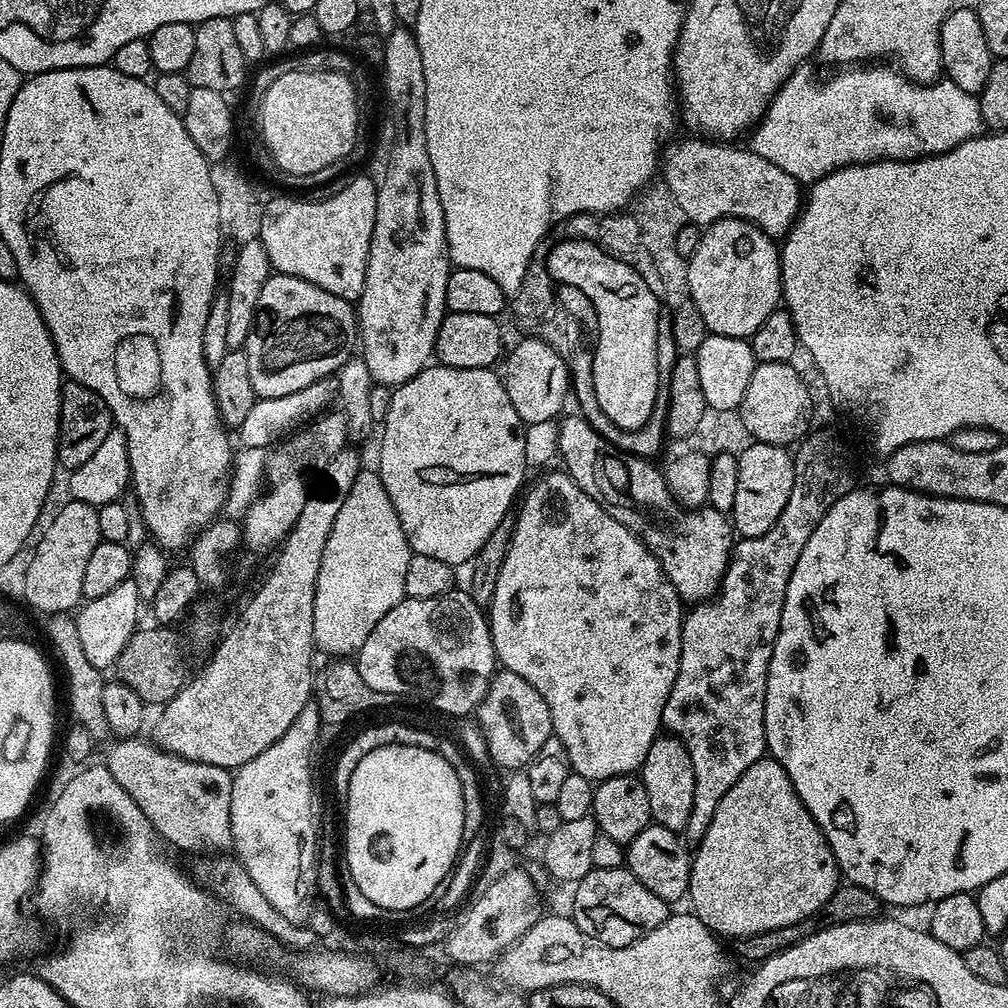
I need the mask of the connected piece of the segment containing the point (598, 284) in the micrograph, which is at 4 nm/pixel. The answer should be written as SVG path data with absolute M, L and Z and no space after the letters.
M561 239L558 244L554 245L548 252L548 265L546 271L557 285L566 288L577 288L582 290L582 294L586 294L586 298L590 298L590 302L596 311L596 353L594 354L594 394L598 398L598 406L602 410L602 414L606 414L606 418L610 418L610 422L614 422L622 430L627 432L639 432L645 427L649 418L656 412L656 399L658 398L658 382L660 381L660 367L658 366L658 346L660 345L660 318L662 315L662 304L657 300L656 296L646 286L646 282L630 267L626 262L619 261L618 258L612 256L608 252L604 252L597 243L589 240L568 240Z

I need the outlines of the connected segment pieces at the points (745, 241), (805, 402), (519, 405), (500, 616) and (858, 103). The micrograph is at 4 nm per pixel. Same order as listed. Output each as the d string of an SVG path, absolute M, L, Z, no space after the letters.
M726 218L709 225L707 240L700 246L692 261L692 290L695 297L691 304L698 306L702 322L706 322L709 333L714 336L729 336L739 340L750 338L770 318L770 314L781 303L780 248L777 241L765 234L758 226L745 220Z
M766 362L757 363L754 374L750 374L750 386L746 386L746 395L742 397L738 411L755 443L792 446L803 441L809 431L812 412L814 416L812 403L812 393L791 362Z
M521 338L503 357L504 372L502 379L506 394L510 394L510 403L518 410L518 418L525 425L534 422L556 420L561 415L560 407L570 396L570 381L565 357L559 356L544 340Z
M552 472L530 488L523 493L519 501L510 550L502 562L498 586L494 586L494 598L486 612L488 626L492 630L492 645L496 651L496 659L507 671L518 674L518 678L526 678L526 682L530 682L530 686L534 686L534 690L542 694L550 708L553 733L562 742L562 746L566 746L566 754L570 754L570 766L574 772L593 782L615 776L627 776L640 769L650 746L662 732L662 710L666 706L666 698L670 698L674 678L678 678L680 639L684 621L681 598L674 590L670 578L666 578L658 558L641 542L639 536L622 526L622 522L610 518L610 514L606 514L606 510L602 510L602 506L594 502L590 494L583 492L568 477L567 472Z
M808 66L797 68L796 73L777 90L763 120L750 133L751 151L786 170L786 174L799 180L801 185L811 186L823 176L851 164L937 156L985 131L977 93L962 90L962 86L947 78L931 84L917 84L892 66L848 66L833 72L836 73L825 84L819 84Z

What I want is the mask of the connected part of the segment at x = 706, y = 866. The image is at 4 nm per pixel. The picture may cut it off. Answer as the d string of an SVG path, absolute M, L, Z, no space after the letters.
M771 758L754 762L754 766L726 790L722 802L718 802L718 810L714 810L714 818L710 818L706 834L695 848L687 899L692 900L691 911L720 938L743 938L801 924L807 916L814 915L842 884L840 867L836 865L824 831L810 810L806 810L802 798L798 798L784 767Z

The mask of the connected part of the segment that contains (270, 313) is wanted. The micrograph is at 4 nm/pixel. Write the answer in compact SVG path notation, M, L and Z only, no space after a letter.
M269 276L262 294L258 297L256 317L242 351L250 366L250 383L257 397L280 398L303 390L319 379L335 377L344 363L354 356L352 347L358 344L358 316L353 305L340 296L330 294L314 282L306 282L297 276Z

